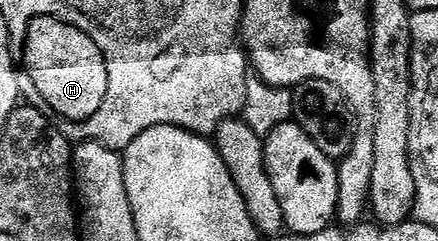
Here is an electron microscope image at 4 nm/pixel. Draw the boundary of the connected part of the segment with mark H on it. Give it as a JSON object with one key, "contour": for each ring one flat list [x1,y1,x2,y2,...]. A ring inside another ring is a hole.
{"contour":[[36,17,24,31,24,66,41,98,70,124,86,122,100,110,108,92,108,70,103,54,84,32,54,17]]}

